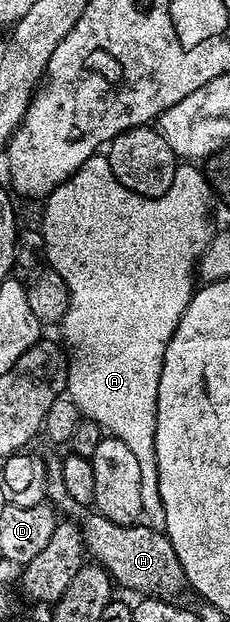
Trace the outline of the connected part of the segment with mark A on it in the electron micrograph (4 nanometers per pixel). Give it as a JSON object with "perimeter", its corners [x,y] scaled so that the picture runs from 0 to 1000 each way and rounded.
{"perimeter":[[[443,248],[400,251],[300,286],[270,293],[235,307],[187,323],[191,328],[191,405],[209,410],[222,436],[248,437],[287,453],[296,468],[296,497],[274,514],[252,523],[252,532],[278,539],[270,545],[274,558],[296,568],[296,621],[287,635],[300,643],[339,653],[352,670],[426,678],[439,688],[474,701],[504,701],[565,723],[583,723],[583,736],[600,736],[600,756],[617,756],[617,814],[622,828],[657,847],[709,850],[713,846],[713,815],[704,801],[687,791],[687,749],[678,748],[678,725],[670,723],[670,704],[678,703],[678,667],[687,666],[687,614],[704,608],[704,582],[722,576],[722,556],[739,556],[739,543],[757,543],[757,531],[809,498],[809,492],[835,482],[843,455],[835,447],[857,442],[857,426],[870,412],[909,392],[913,371],[904,373],[904,315],[913,317],[913,297],[900,281],[857,265],[800,260],[770,265],[761,273],[761,291],[687,318],[657,322],[630,315],[583,312],[513,293],[496,277],[478,272],[465,252]]]}

